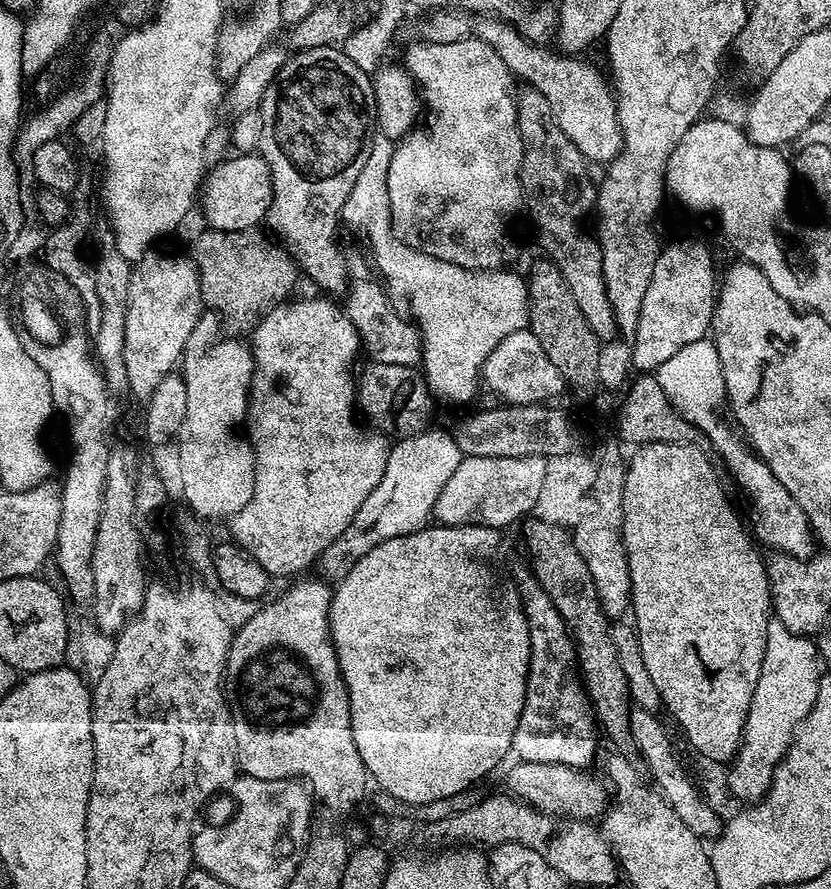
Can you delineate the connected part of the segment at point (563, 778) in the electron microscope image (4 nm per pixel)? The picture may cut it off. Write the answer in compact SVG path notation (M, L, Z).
M516 762L513 765L508 772L507 791L511 795L525 800L539 812L547 812L557 818L588 820L596 811L599 813L605 807L603 790L592 781L587 780L581 769L572 768L569 764Z

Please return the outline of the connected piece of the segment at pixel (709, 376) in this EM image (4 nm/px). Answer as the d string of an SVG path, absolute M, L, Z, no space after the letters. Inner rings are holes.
M705 338L694 344L682 347L679 352L661 359L660 362L663 367L661 384L668 388L668 403L695 426L697 433L701 437L704 435L712 443L713 450L728 463L728 468L732 471L732 476L736 479L737 486L748 495L748 500L752 503L752 524L756 527L757 538L762 543L769 544L772 550L777 553L801 558L811 557L814 552L814 549L812 549L814 533L812 527L808 524L808 519L802 510L802 506L798 506L798 502L794 502L790 490L786 490L786 486L782 486L782 482L778 482L778 478L774 478L770 466L766 466L766 462L756 455L747 439L742 435L741 429L737 427L733 417L730 415L724 369L720 366L715 343L711 339Z

